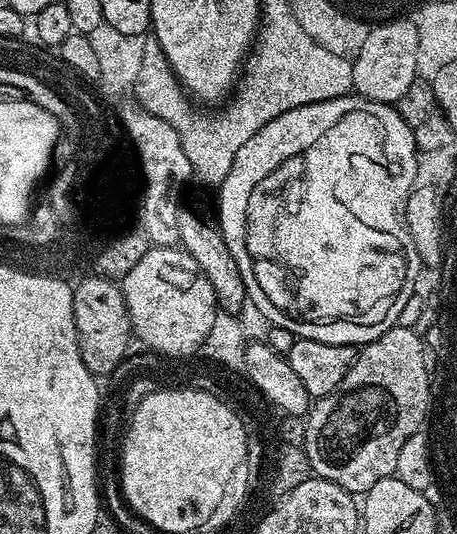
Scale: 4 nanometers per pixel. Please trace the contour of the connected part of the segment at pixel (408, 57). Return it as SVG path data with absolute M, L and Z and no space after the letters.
M401 16L373 25L367 31L365 43L352 63L352 89L371 102L398 104L402 96L418 80L418 28L407 17Z

